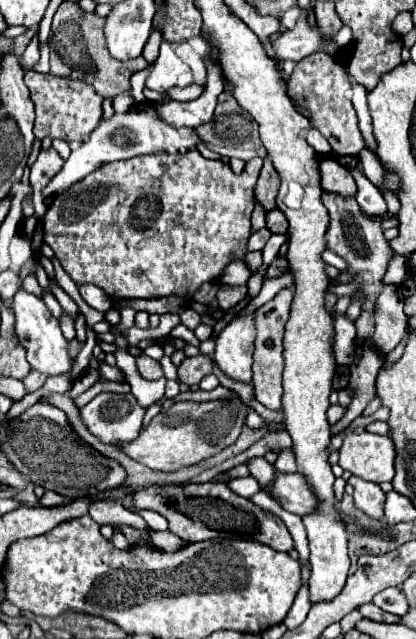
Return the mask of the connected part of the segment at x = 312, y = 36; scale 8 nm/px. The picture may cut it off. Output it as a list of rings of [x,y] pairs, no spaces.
[[[302,18],[302,20],[296,24],[294,30],[284,30],[284,32],[276,38],[276,42],[274,42],[274,54],[276,54],[276,58],[282,60],[282,62],[284,62],[284,60],[300,62],[302,58],[306,58],[306,56],[322,50],[322,44],[320,44],[322,38],[328,38],[328,36],[324,36],[320,30],[310,28],[310,26],[306,24],[306,18]]]

